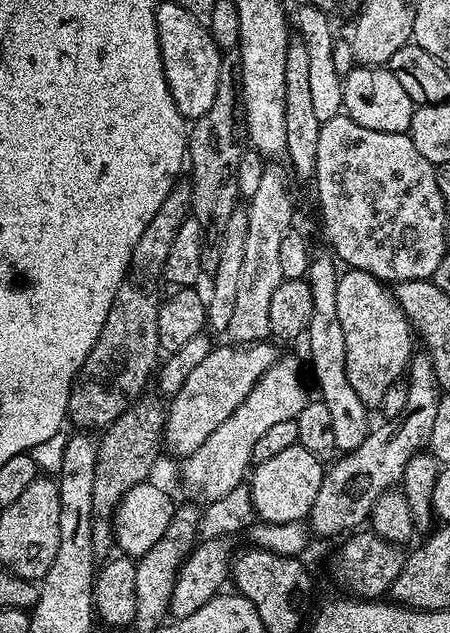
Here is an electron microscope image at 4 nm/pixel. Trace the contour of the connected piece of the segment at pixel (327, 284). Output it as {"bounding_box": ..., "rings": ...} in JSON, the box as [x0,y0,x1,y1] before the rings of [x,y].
{"bounding_box":[305,254,372,453],"rings":[[[315,254],[310,260],[310,268],[306,270],[305,280],[312,289],[314,316],[305,338],[310,339],[310,367],[314,370],[314,379],[318,382],[319,389],[322,390],[320,398],[328,405],[328,409],[332,409],[332,429],[336,432],[336,445],[339,452],[345,453],[354,451],[366,440],[372,430],[372,422],[366,416],[369,414],[364,401],[356,397],[356,389],[352,389],[352,381],[348,381],[344,328],[340,326],[340,317],[336,317],[336,285],[340,267],[333,254],[325,254]]]}

